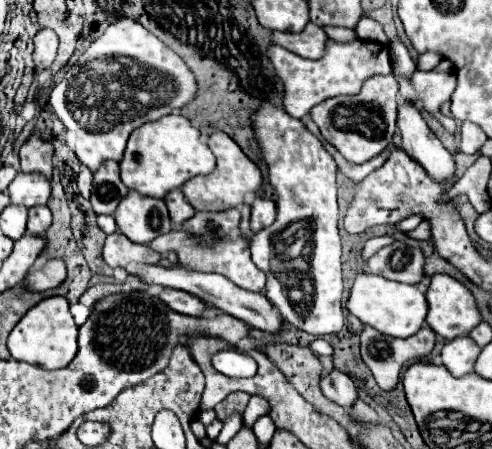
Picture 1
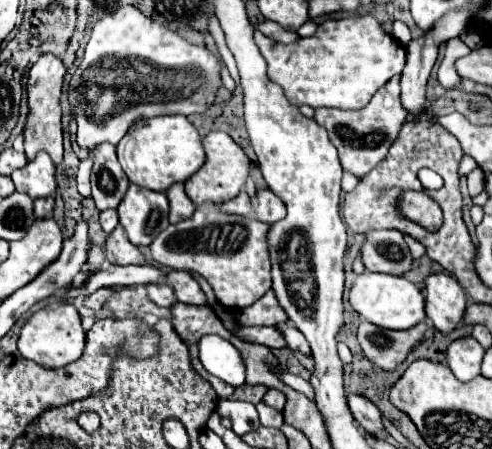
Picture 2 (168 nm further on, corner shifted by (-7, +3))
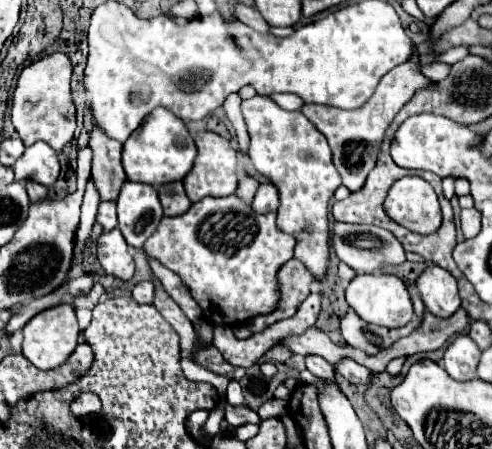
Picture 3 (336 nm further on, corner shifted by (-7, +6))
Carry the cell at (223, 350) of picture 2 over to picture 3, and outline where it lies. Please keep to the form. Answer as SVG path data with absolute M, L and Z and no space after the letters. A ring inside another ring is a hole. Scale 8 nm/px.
M231 380L231 382L229 382L225 398L227 398L229 404L233 404L233 406L237 406L237 404L245 404L245 400L243 400L243 396L241 396L241 384L239 384L237 380Z

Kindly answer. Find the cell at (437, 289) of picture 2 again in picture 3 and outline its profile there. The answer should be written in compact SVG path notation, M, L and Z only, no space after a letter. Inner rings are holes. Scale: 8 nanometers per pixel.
M427 266L417 278L417 288L425 308L439 318L453 316L461 306L457 280L439 266Z

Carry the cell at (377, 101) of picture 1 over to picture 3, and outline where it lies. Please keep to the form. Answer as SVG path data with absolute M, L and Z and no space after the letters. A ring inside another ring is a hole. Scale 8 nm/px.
M413 44L411 58L407 62L395 66L393 70L389 70L379 80L375 94L361 108L341 110L341 108L321 106L321 104L303 104L301 112L325 134L325 138L333 150L333 162L343 178L343 184L351 192L359 190L365 184L367 174L373 170L375 158L379 154L379 146L383 142L383 134L387 132L387 126L393 122L395 114L415 96L417 90L435 84L435 82L427 80L427 76L419 74L419 70L415 70L415 66L419 66L419 50Z

